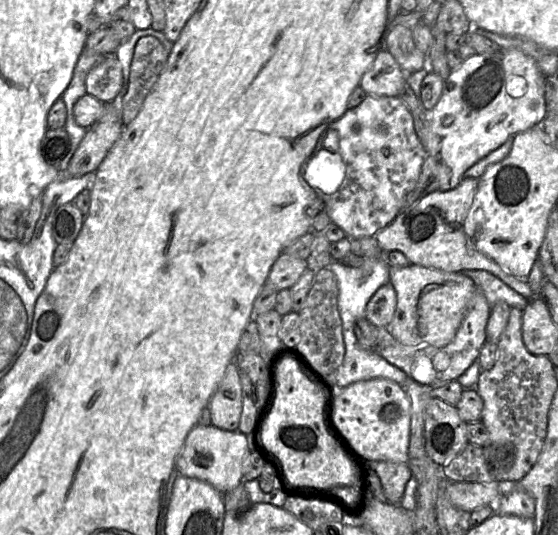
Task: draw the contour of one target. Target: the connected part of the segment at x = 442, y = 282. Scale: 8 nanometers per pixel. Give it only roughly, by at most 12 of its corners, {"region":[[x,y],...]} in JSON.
{"region":[[389,266],[397,295],[386,329],[441,348],[477,289],[462,272]]}

